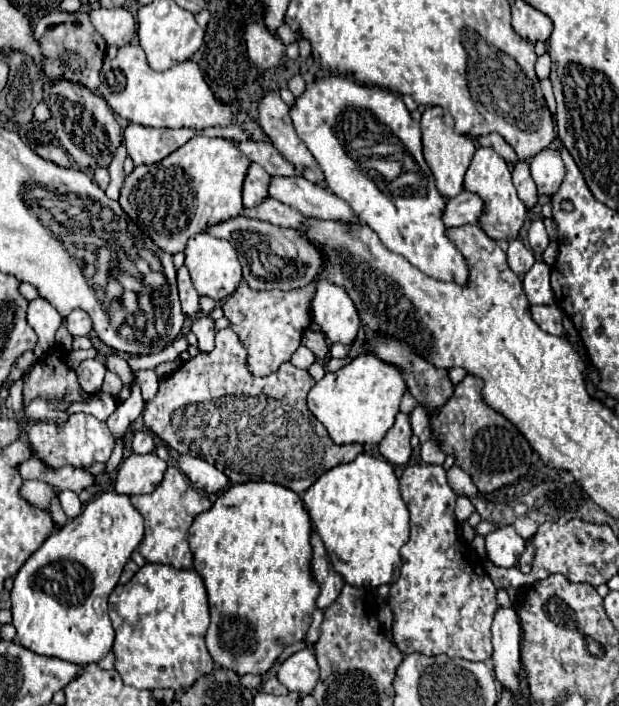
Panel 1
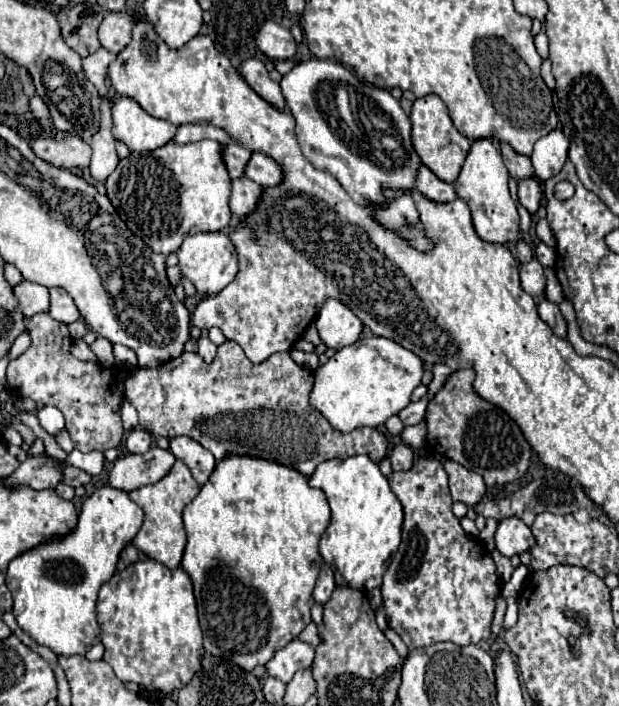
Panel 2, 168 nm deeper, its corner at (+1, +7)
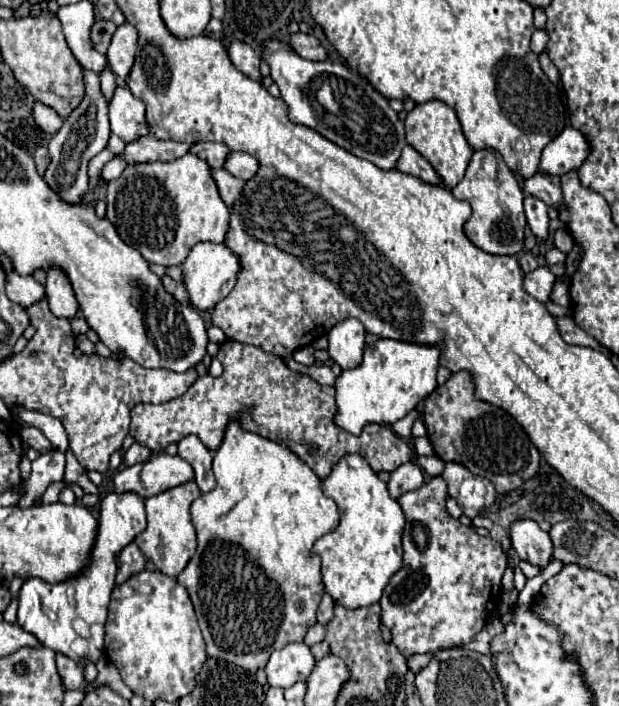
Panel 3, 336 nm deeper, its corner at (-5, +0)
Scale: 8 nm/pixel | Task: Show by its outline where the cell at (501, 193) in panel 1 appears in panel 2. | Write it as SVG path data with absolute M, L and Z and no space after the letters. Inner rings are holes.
M476 139L470 147L470 153L462 165L462 171L454 183L456 195L468 203L472 211L474 229L480 239L488 243L514 243L520 235L520 215L516 201L508 191L508 169L502 161L500 151L490 139Z

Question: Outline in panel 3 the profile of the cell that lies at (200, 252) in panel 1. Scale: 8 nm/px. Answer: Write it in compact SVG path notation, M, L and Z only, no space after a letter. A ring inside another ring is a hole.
M212 242L196 244L190 250L186 262L182 264L182 276L190 304L198 310L212 310L220 300L224 300L230 294L238 280L238 272L240 272L238 256L232 250L228 250L228 246Z

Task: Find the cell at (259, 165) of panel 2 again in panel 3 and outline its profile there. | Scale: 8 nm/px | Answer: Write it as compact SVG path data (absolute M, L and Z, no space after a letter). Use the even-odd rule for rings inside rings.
M230 152L228 162L224 162L224 170L240 180L250 180L258 170L258 160L244 152Z

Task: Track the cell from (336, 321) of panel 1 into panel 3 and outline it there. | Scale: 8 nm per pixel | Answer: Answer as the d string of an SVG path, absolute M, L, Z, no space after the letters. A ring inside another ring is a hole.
M350 318L336 324L328 334L330 358L342 370L356 368L364 354L364 336L366 336L366 330L358 320Z

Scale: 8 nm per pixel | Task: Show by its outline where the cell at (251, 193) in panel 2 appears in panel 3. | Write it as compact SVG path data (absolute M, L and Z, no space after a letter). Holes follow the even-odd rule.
M212 170L212 178L218 186L218 194L220 194L222 202L226 206L232 206L234 200L240 196L244 182L240 182L238 178L232 178L232 174L228 174L226 170Z

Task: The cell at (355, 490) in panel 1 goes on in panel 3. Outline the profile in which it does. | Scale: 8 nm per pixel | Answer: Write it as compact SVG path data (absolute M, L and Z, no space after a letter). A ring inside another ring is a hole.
M358 454L344 456L322 482L324 494L338 504L338 528L314 544L312 556L320 556L322 582L326 594L344 608L360 608L376 604L392 574L404 566L402 562L402 528L404 512L390 498L386 484L376 476L370 464Z

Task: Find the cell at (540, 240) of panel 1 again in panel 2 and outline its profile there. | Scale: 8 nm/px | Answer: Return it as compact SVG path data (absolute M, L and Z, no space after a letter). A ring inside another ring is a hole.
M538 243L538 247L536 247L536 259L544 265L544 267L552 267L554 265L554 257L556 257L556 253L554 253L554 249L550 249L546 243Z

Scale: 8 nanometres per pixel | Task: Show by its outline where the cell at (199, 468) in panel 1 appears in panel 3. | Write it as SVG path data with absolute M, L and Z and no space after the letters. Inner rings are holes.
M186 436L178 442L178 456L192 464L196 474L196 484L202 492L210 492L216 486L216 478L212 474L212 452L200 442L196 436Z

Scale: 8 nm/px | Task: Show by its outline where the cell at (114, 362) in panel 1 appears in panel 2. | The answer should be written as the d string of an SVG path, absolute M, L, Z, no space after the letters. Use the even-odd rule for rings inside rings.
M98 337L98 339L96 339L92 345L90 345L90 349L96 353L98 361L100 361L104 367L112 367L112 365L114 365L112 343L110 343L108 339L104 339L104 337Z

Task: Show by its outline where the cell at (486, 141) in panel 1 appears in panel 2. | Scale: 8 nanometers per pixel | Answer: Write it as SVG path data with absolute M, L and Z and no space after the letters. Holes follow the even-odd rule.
M500 143L500 153L504 157L504 163L510 171L510 175L514 179L522 179L522 177L530 177L532 175L532 163L530 157L516 153L508 143Z

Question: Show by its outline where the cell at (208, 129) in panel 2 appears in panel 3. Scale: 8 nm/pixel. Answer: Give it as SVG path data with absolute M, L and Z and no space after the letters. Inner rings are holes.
M136 138L136 142L128 142L118 154L126 160L126 164L144 164L144 162L170 162L172 158L180 158L188 152L190 144L174 142L174 140L154 140L154 138Z

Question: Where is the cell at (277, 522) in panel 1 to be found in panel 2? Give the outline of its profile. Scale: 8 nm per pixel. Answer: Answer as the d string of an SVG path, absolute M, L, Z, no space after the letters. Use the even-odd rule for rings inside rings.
M230 455L224 461L216 463L216 469L210 475L208 483L200 489L196 499L192 503L188 503L186 509L184 509L184 527L186 527L188 543L186 543L186 549L184 549L182 567L192 577L192 583L194 583L200 627L204 631L204 649L208 653L230 659L230 661L238 663L244 671L252 671L256 665L266 665L278 649L286 647L292 639L298 637L298 633L312 621L310 619L310 609L314 605L312 591L314 591L314 583L318 579L318 571L320 571L320 565L322 565L322 557L318 553L318 543L320 543L320 537L326 531L328 523L330 523L330 507L328 507L328 501L326 501L324 493L320 489L308 487L308 479L302 473L298 473L290 467L272 463L272 461L252 459L252 457Z

